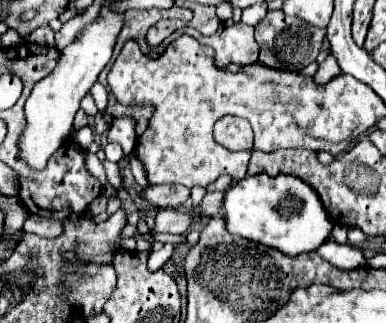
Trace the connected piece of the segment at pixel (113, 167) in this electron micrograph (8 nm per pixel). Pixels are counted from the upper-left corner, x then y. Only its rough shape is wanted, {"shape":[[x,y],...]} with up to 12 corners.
{"shape":[[103,160],[109,182],[117,190],[123,188],[117,164]]}

